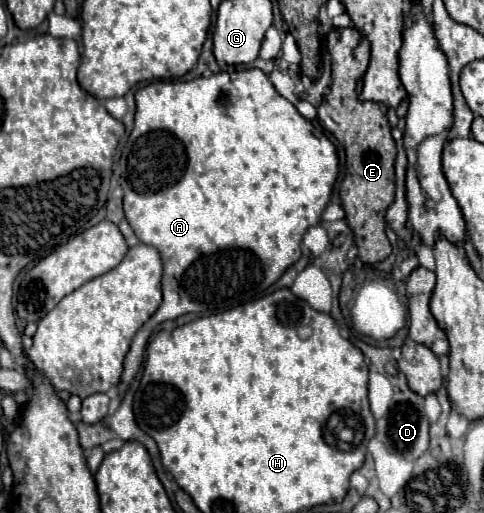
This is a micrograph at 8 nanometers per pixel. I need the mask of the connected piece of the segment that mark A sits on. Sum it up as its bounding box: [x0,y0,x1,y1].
[118,68,338,396]

